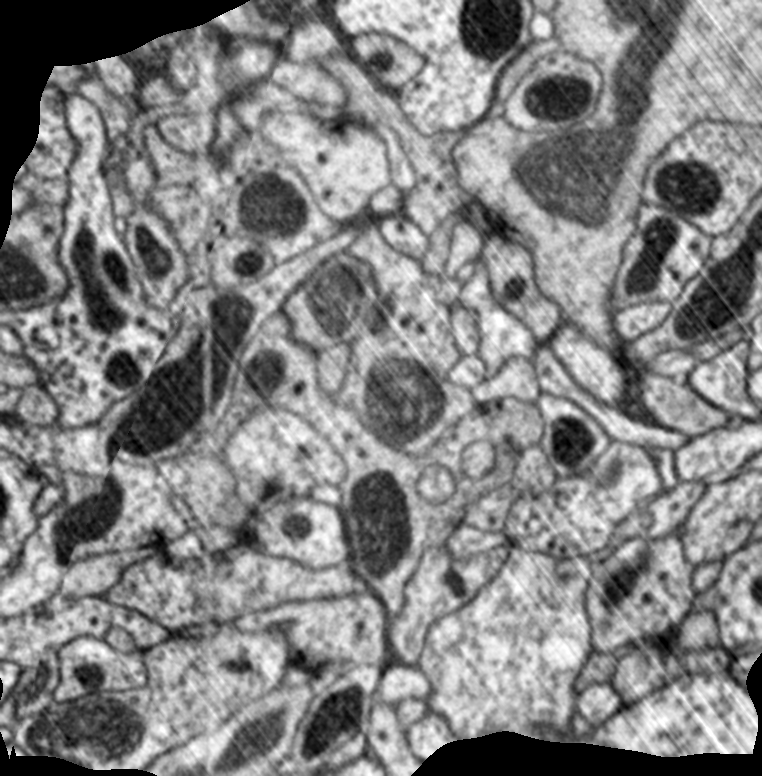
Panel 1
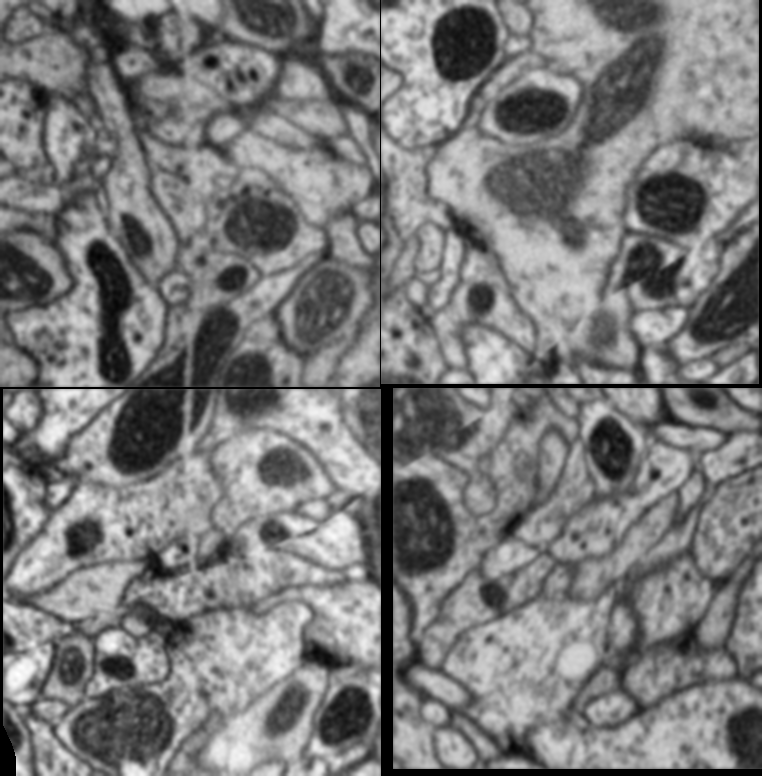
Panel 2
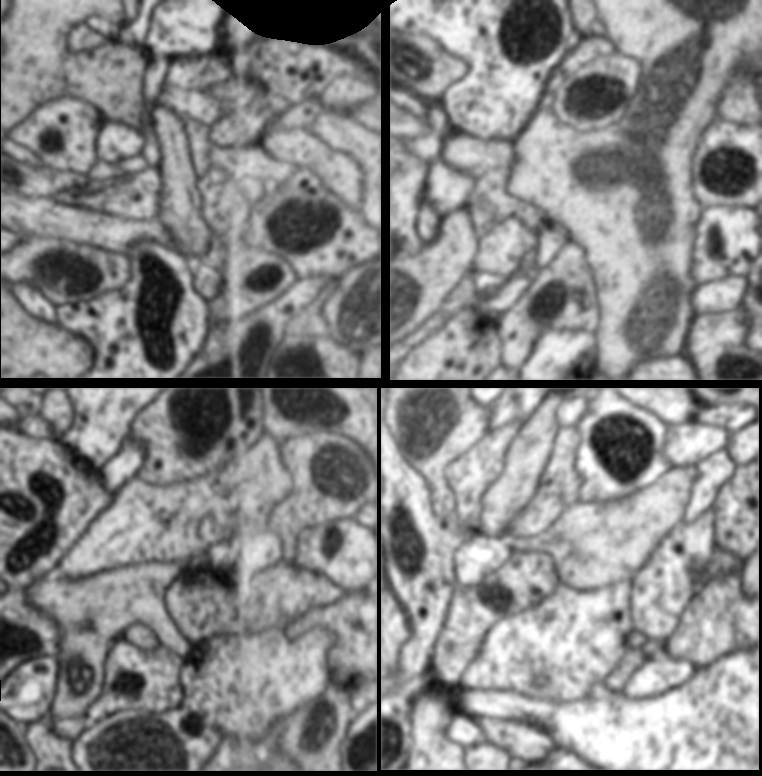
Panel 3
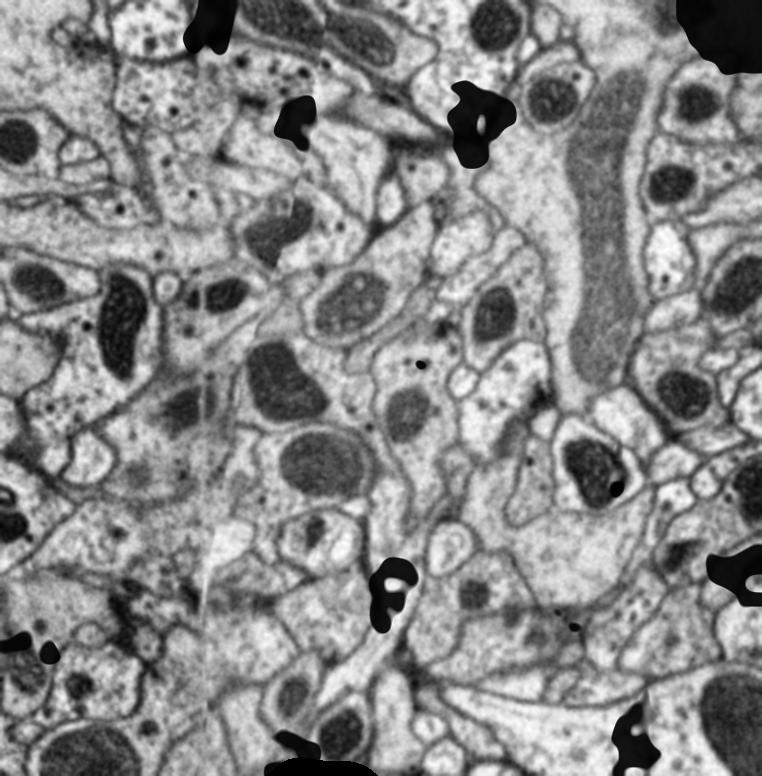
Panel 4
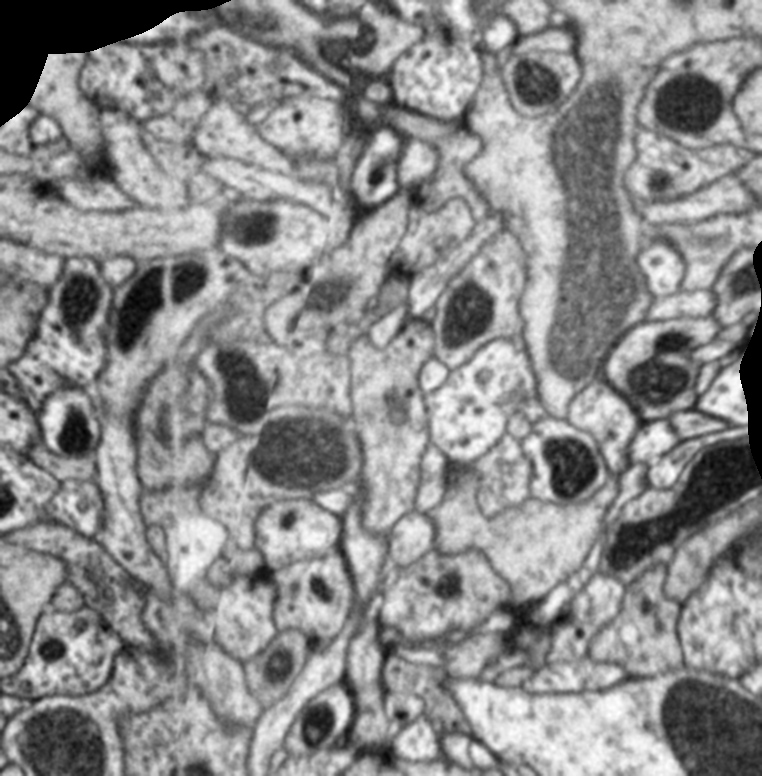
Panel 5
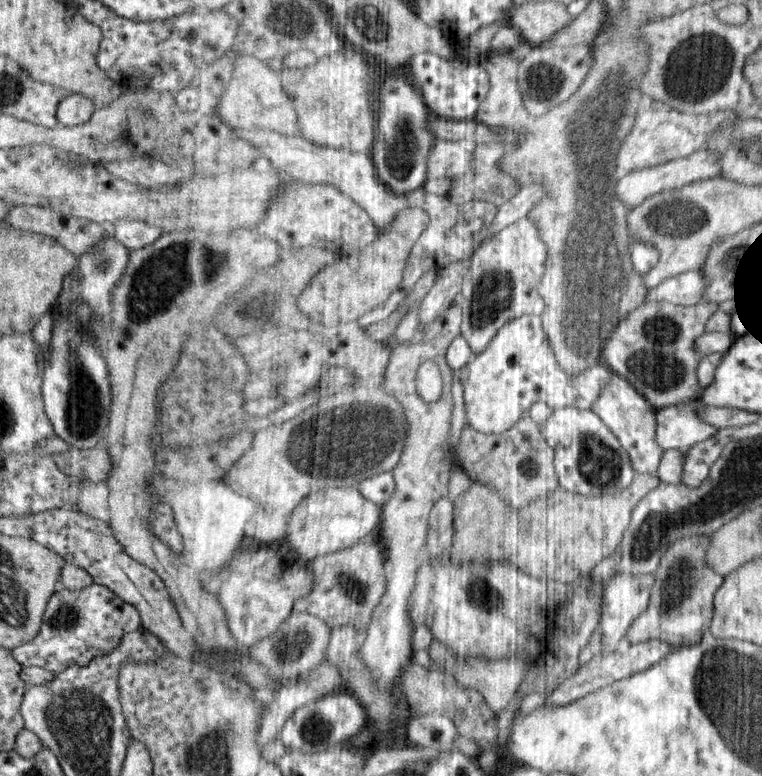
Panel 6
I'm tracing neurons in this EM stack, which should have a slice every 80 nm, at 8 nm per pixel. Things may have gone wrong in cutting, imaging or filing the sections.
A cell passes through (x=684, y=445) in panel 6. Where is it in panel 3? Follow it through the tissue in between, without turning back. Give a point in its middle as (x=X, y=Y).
(x=690, y=444)

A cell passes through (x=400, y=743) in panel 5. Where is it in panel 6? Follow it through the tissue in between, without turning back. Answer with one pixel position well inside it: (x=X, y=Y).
(x=456, y=773)

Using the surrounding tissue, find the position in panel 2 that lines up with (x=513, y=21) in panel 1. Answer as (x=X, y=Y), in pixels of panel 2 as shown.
(x=484, y=40)

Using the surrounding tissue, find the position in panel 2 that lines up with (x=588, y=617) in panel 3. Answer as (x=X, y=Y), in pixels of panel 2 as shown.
(x=567, y=634)

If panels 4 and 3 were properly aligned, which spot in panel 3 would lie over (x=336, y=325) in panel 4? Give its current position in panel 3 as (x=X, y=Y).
(x=361, y=329)

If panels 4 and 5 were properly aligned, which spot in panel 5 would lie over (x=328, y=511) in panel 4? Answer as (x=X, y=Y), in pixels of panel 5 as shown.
(x=292, y=498)

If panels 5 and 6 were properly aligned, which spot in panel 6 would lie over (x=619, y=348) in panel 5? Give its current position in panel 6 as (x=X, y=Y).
(x=616, y=334)

